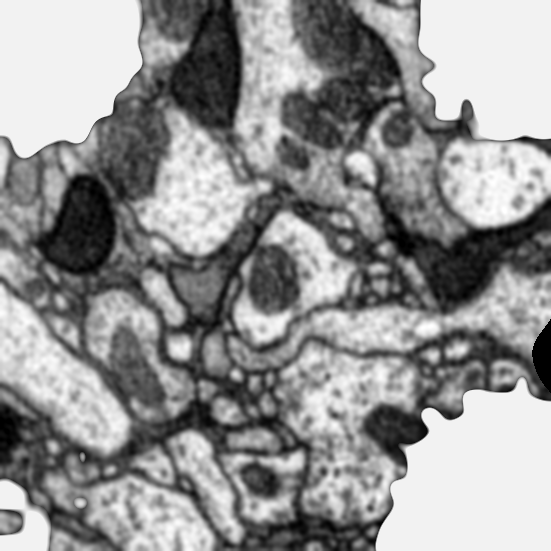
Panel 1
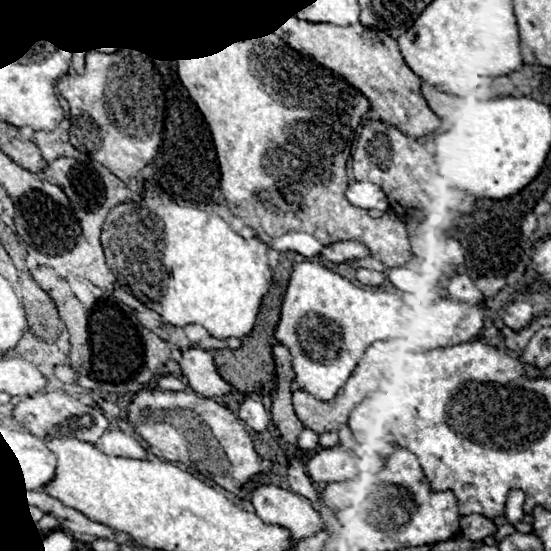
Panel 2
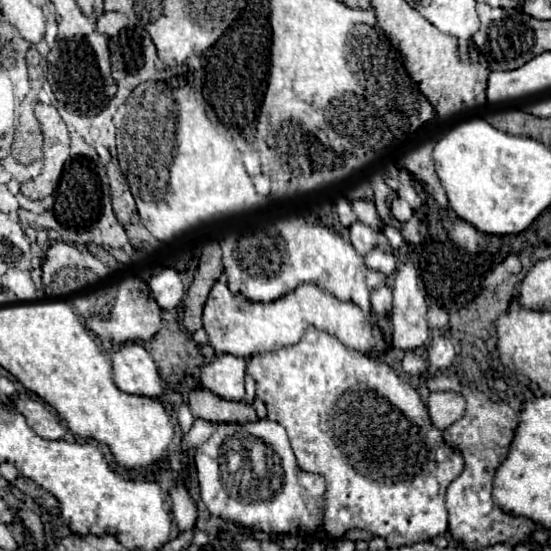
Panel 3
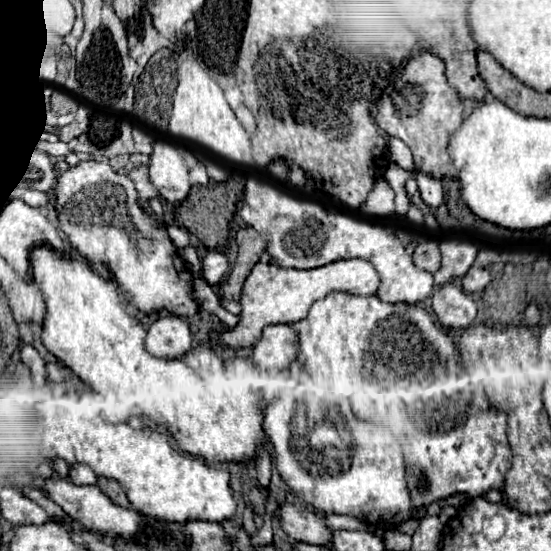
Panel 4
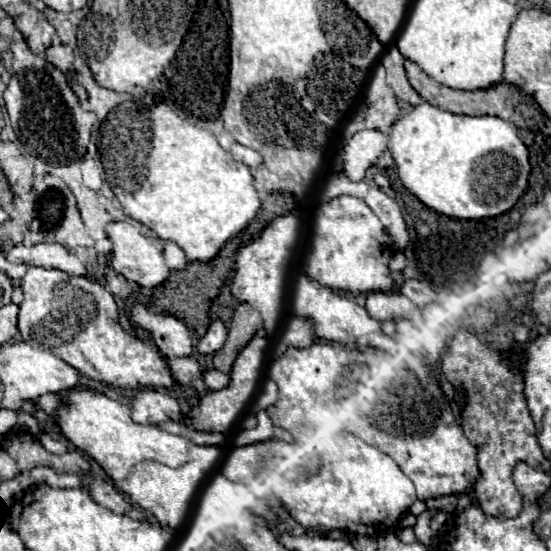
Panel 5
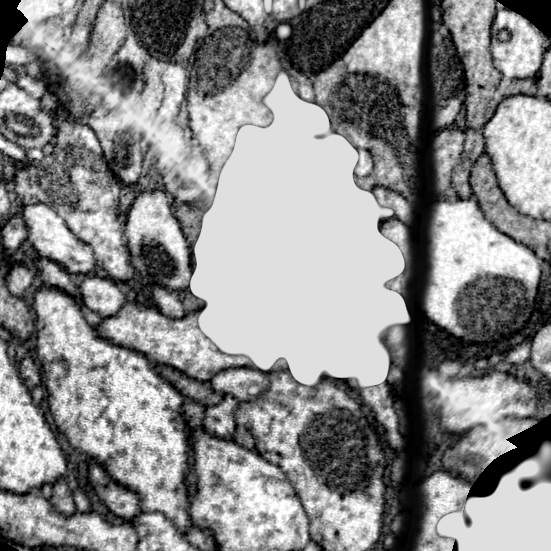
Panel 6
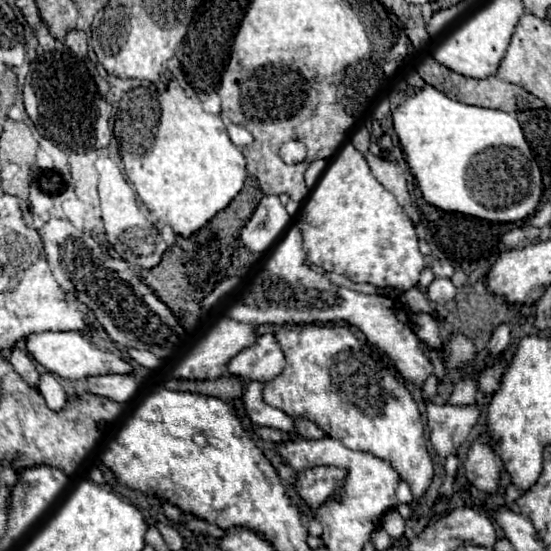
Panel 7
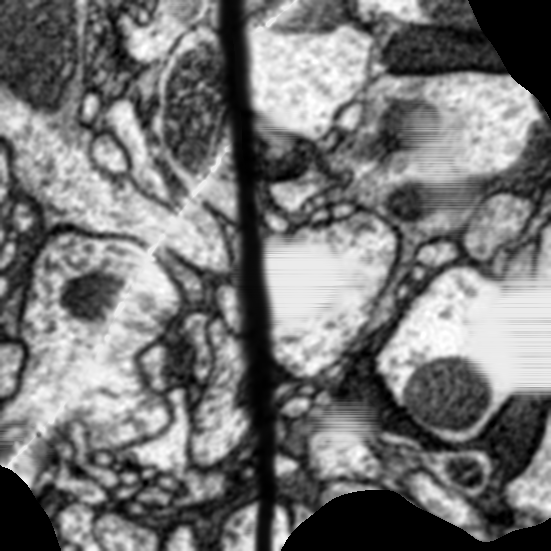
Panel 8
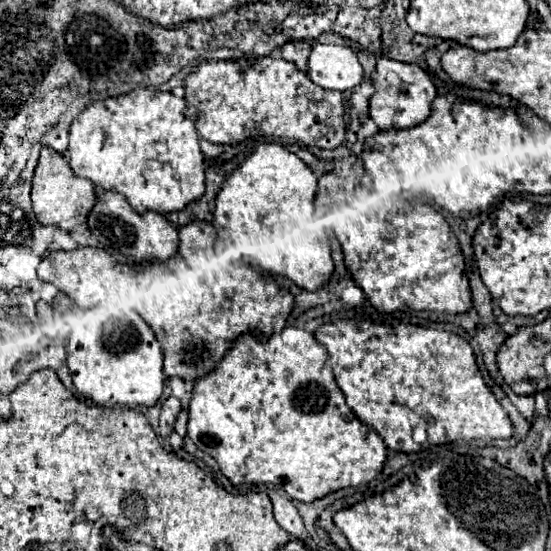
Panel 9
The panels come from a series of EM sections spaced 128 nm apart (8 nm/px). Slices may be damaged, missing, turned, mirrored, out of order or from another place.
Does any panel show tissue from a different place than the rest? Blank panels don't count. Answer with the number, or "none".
9

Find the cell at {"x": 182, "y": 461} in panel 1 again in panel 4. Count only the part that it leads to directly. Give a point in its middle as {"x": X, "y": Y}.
{"x": 168, "y": 336}

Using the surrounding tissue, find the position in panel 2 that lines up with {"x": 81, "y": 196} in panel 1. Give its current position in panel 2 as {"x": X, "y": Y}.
{"x": 111, "y": 319}

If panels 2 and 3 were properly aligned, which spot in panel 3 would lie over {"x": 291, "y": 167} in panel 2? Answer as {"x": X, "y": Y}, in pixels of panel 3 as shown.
{"x": 331, "y": 143}

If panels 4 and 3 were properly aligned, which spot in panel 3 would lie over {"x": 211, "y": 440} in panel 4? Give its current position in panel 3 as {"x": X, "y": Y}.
{"x": 143, "y": 466}

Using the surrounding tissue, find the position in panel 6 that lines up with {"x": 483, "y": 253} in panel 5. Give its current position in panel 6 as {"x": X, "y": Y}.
{"x": 442, "y": 359}

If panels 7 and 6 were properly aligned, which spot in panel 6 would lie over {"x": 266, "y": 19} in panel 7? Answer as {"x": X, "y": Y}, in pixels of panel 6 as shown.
{"x": 391, "y": 31}

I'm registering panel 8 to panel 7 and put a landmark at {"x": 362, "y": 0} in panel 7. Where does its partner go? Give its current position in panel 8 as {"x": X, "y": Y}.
{"x": 544, "y": 146}

